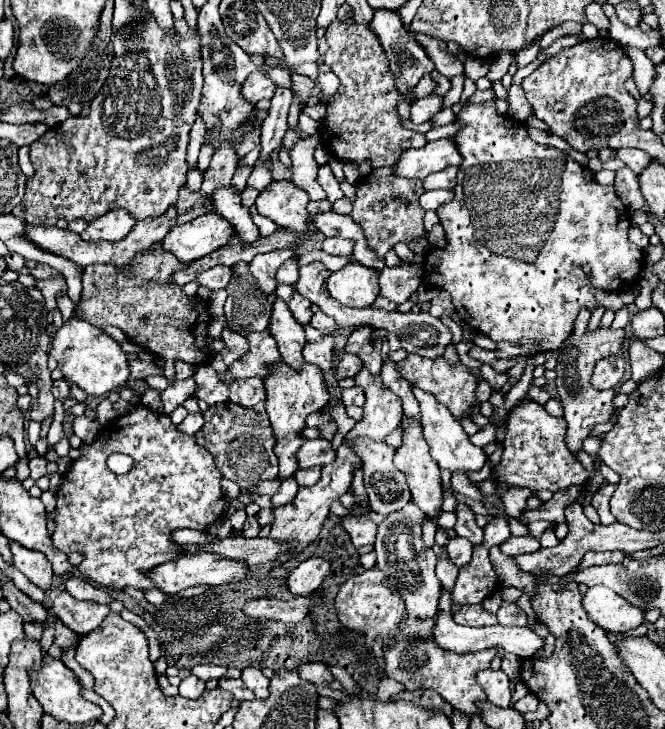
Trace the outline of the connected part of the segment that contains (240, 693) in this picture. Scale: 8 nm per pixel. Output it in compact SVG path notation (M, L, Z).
M222 677L222 679L220 679L220 687L226 689L226 691L230 691L230 693L232 693L236 699L240 699L240 701L254 699L254 695L244 687L242 679L226 679L226 677Z

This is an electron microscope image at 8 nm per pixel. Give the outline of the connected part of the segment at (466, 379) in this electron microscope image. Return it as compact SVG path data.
M410 353L406 359L396 363L396 369L400 369L400 373L404 373L404 379L410 383L410 387L420 387L422 391L432 393L442 405L446 405L452 411L452 415L458 421L464 419L464 413L472 413L472 407L480 405L480 401L476 399L476 387L480 383L480 377L476 373L472 373L462 361L456 365L450 365L444 355L440 355L436 359L428 359L428 357Z

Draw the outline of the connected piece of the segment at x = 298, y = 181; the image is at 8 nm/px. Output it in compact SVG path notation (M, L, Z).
M310 135L306 139L300 139L294 147L292 147L292 183L300 189L304 189L310 199L326 199L324 189L318 185L316 181L316 171L318 171L318 163L314 159L314 149L318 147L320 137L318 135Z

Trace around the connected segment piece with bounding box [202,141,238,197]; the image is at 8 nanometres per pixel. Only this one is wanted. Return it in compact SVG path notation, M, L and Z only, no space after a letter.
M224 141L224 145L220 145L220 149L216 149L216 153L212 155L212 163L210 163L210 171L204 173L204 195L212 197L214 193L214 185L218 181L218 185L228 185L232 181L234 169L236 169L236 153L232 149L232 145L228 145L228 141Z

